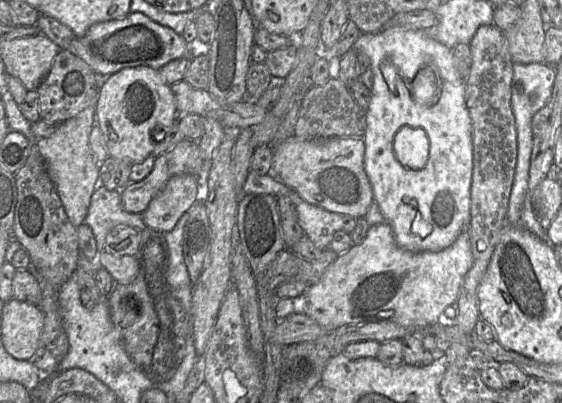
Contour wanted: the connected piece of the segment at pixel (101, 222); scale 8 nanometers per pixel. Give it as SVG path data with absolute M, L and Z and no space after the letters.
M99 184L94 190L86 223L92 230L98 253L104 251L107 234L117 226L130 226L141 231L146 227L141 214L125 211L121 205L120 191L108 190Z

